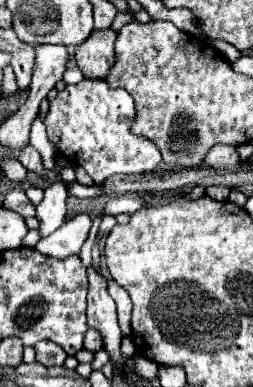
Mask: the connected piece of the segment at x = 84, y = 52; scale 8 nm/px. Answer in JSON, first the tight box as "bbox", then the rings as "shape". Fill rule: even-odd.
{"bbox":[76,30,114,78],"shape":[[[94,30],[80,46],[76,46],[76,62],[86,78],[106,78],[110,64],[114,64],[114,40],[112,30]]]}

